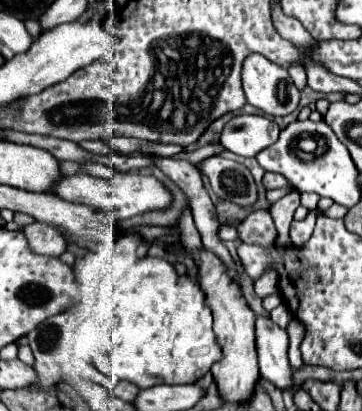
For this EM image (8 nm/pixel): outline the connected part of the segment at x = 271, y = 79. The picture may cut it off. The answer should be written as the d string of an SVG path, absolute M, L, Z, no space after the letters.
M258 53L246 57L242 83L248 103L266 115L284 117L298 107L300 91L294 87L288 71L272 65L272 61Z

